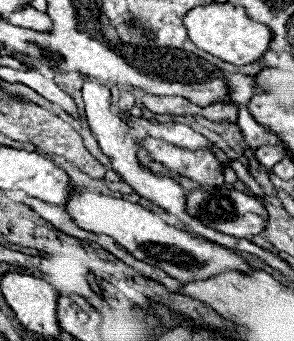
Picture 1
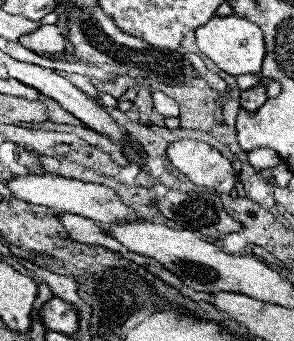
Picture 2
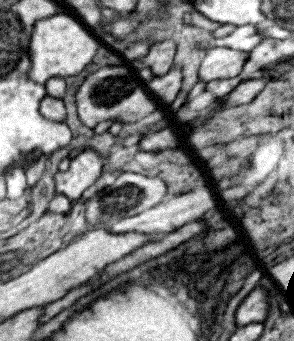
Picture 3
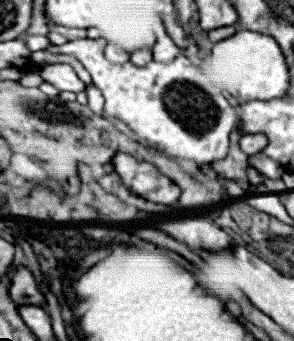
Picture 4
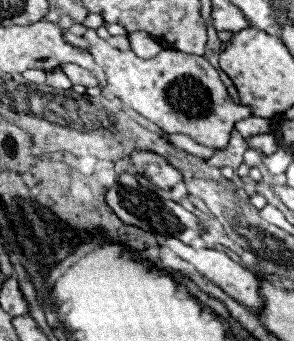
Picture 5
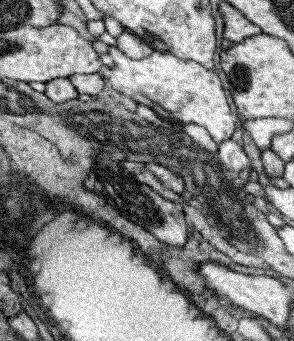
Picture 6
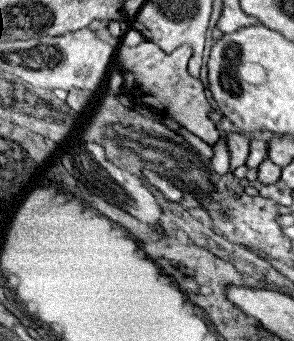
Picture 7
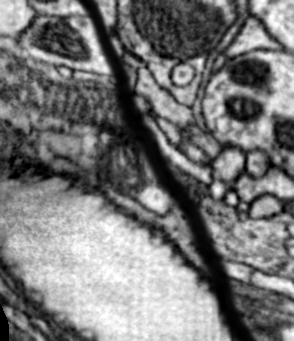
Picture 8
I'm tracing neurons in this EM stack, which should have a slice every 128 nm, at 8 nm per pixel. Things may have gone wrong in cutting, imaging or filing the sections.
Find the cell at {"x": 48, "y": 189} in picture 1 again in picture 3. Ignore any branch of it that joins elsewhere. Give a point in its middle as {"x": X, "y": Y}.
{"x": 188, "y": 206}

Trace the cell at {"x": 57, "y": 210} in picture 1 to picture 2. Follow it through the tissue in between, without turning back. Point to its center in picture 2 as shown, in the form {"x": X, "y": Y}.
{"x": 87, "y": 232}

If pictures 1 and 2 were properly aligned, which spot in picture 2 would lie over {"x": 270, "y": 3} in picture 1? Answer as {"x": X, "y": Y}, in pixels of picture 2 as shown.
{"x": 263, "y": 7}

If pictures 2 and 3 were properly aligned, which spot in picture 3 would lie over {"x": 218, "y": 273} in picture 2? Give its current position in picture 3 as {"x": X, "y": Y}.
{"x": 82, "y": 263}

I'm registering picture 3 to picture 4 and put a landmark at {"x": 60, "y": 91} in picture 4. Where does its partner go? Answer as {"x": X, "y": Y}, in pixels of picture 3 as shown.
{"x": 213, "y": 90}

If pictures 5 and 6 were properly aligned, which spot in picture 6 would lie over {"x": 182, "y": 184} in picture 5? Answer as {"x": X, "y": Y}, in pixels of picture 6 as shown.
{"x": 183, "y": 178}

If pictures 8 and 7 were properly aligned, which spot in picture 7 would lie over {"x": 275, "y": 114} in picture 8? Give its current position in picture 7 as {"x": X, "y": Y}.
{"x": 273, "y": 106}

